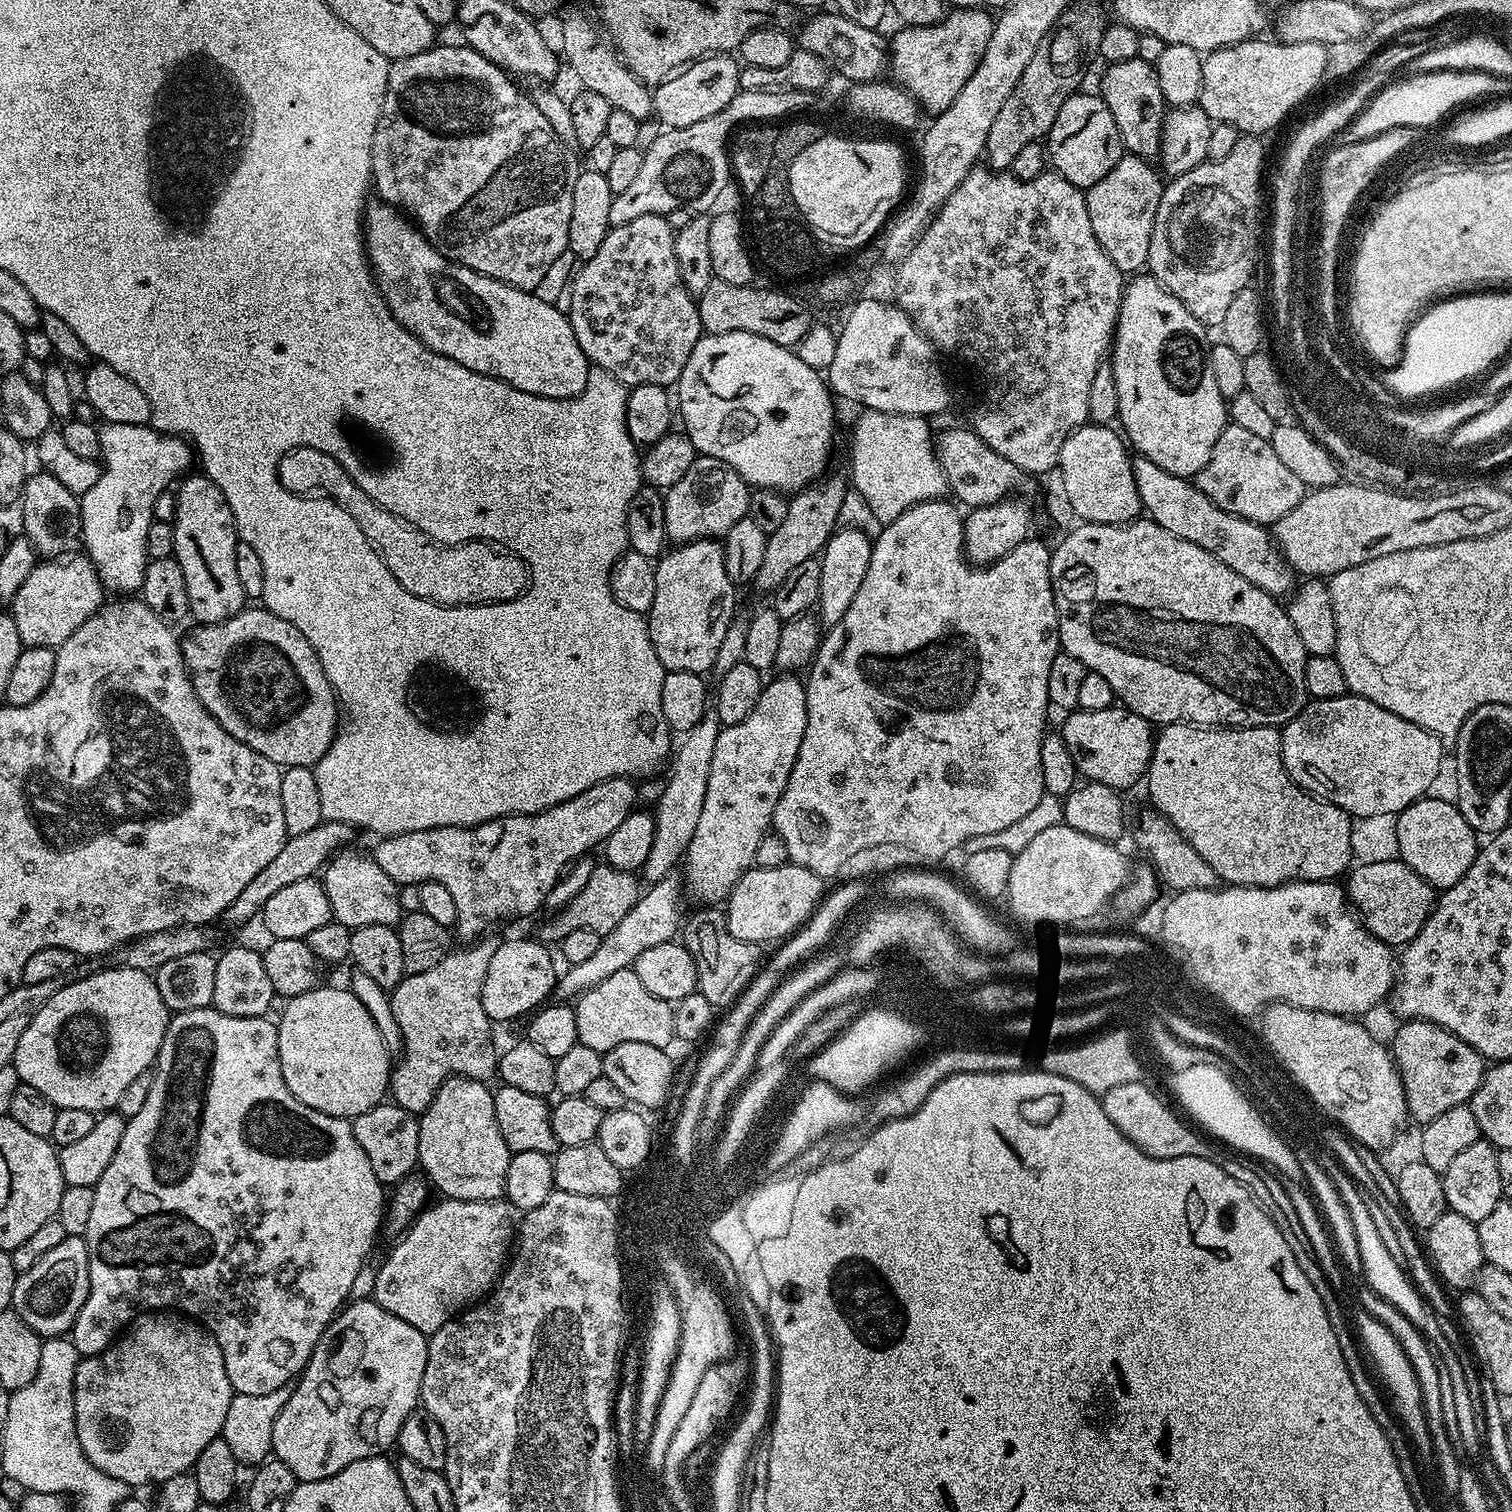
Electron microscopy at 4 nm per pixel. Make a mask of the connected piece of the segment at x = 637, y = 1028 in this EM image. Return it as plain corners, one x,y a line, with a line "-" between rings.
635,967
618,970
583,992
575,1001
578,1018
578,1038
581,1044
598,1050
601,1054
614,1050
622,1042
647,1042
650,1046
667,1049
675,1037
675,1014
673,1005
662,998
654,998
642,981

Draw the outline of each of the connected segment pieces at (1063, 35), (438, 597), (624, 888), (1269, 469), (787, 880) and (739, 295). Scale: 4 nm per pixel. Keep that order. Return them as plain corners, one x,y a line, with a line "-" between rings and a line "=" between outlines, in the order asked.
1079,4
1061,14
1059,25
1049,32
1038,50
1034,50
1034,58
1030,58
1026,70
1022,70
1018,86
1014,86
1014,90
1010,90
1010,98
1002,102
1002,110
998,110
990,126
990,134
986,134
984,150
987,167
993,170
1011,169
1014,158
1022,154
1023,148
1030,146
1030,142
1043,141
1047,137
1054,126
1054,118
1058,118
1058,110
1062,110
1062,102
1066,102
1066,98
1081,87
1084,67
1100,47
1106,20
1090,5
=
292,448
280,459
276,467
278,478
286,490
297,494
312,494
316,487
320,487
325,497
331,498
337,504
341,504
354,518
358,530
366,534
366,538
376,549
376,552
386,562
390,574
398,578
398,582
410,594
418,598
428,600
431,604
442,604
445,606
459,606
462,604
500,604
503,600
516,600
523,596
526,588
522,583
512,584
508,587
508,580
529,579
528,565
516,555
501,545
492,543
491,540
467,540
465,544
439,544
430,539
420,528
416,528
410,522
406,522
400,516
395,516
386,511
370,494
366,494
364,488
358,487
348,476
348,471
337,462
333,456
322,450
313,448
=
603,862
597,863
594,874
590,874
590,882
586,882
586,886
582,886
582,890
567,906
552,914
541,926
539,939
544,942
558,942
573,930
594,930
594,934
600,937
610,934
610,930
614,930
614,926
618,926
618,922
622,922
622,918
630,914
634,902
638,902
642,884
636,879
633,873
614,870
=
1227,423
1210,450
1210,462
1194,478
1194,483
1210,502
1235,516
1241,516
1255,524
1271,526
1278,518
1286,518
1306,494
1306,485
1302,478
1294,473
1274,454
1271,440
1263,440
1249,434
1244,427
=
791,862
773,868
753,866
738,878
728,895
728,929
734,938
742,938
742,942
751,944
764,946
767,940
783,941
803,927
825,895
825,881
802,866
=
713,278
710,286
706,286
698,297
701,329
709,336
731,332
758,334
762,338
770,338
770,342
778,342
783,348
799,344
814,323
814,317
802,302
804,300
790,293
776,291
771,286
756,287
752,284
730,286
730,282

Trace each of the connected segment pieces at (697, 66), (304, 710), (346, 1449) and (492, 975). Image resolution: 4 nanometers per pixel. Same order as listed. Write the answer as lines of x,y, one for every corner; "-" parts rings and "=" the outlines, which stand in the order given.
713,54
692,61
672,79
655,85
652,94
655,119
660,119
663,127
669,129
694,126
694,122
702,122
702,118
718,114
718,110
722,110
722,106
730,103
740,91
740,70
737,57
732,54
=
245,606
234,618
226,618
226,622
196,626
188,637
183,637
180,649
196,696
226,734
238,738
250,750
258,750
258,754
270,758
281,769
319,765
338,731
338,701
310,642
306,642
298,626
263,606
=
375,1299
351,1301
347,1306
341,1308
336,1317
328,1323
328,1328
322,1334
320,1341
317,1342
312,1357
295,1381
286,1406
282,1406
281,1413
278,1414
277,1420
274,1422
271,1451
274,1453
275,1459
286,1462
286,1466
290,1466
290,1470
294,1470
297,1481
303,1482
330,1478
334,1474
346,1470
346,1466
350,1466
350,1462
355,1460
371,1456
384,1456
387,1453
387,1448
391,1449
395,1445
398,1434
402,1430
402,1422
406,1422
406,1418
410,1418
410,1414
417,1411
422,1390
422,1374
426,1374
427,1357
428,1336
425,1333
414,1330
414,1326
410,1326
410,1322
402,1322
402,1318
394,1318
394,1314
390,1314
390,1310
382,1310
382,1306
378,1306
=
539,939
507,940
494,950
486,970
486,982
482,982
482,1010
494,1022
516,1020
536,1011
553,995
558,979
558,967
548,953
549,945

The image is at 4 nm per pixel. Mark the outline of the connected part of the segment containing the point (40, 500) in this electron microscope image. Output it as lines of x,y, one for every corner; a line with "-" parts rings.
43,470
33,471
19,503
24,504
24,509
20,512
20,520
24,523
23,535
28,537
41,557
63,558
81,551
80,496
66,490
66,486
62,486
62,482
54,478
54,474

